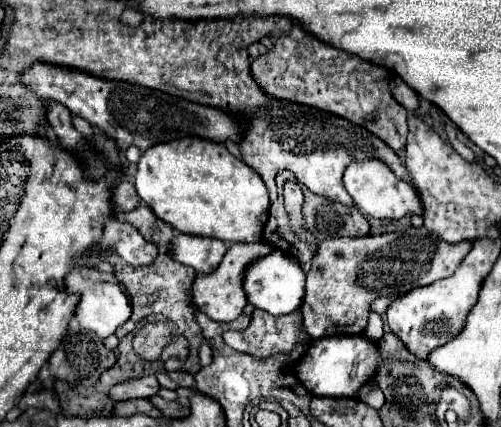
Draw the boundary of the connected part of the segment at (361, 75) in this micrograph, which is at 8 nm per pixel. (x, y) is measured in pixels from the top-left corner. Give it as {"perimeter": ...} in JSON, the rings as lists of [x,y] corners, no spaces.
{"perimeter":[[[293,23],[293,29],[281,35],[267,55],[251,61],[251,75],[257,85],[277,101],[313,103],[313,109],[327,109],[327,113],[365,127],[397,153],[405,147],[407,111],[389,93],[391,71],[313,39],[303,33],[299,23]]]}

